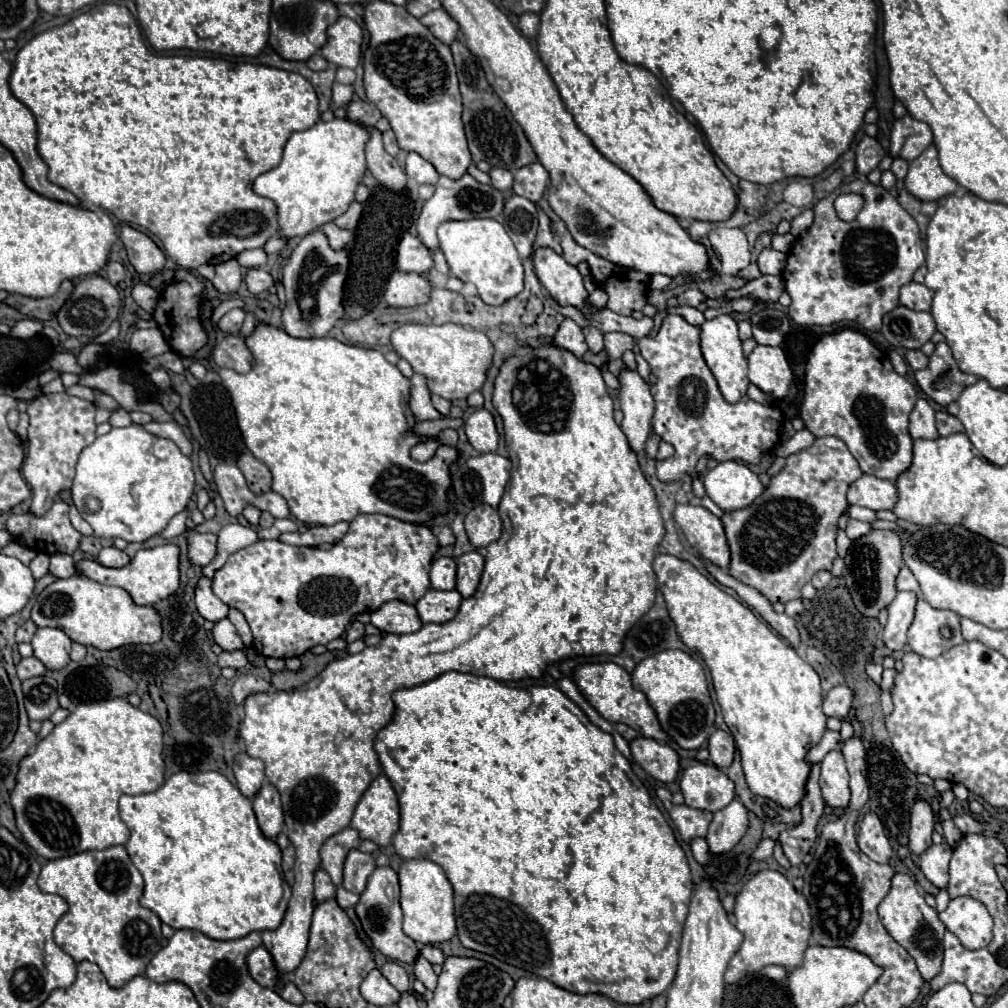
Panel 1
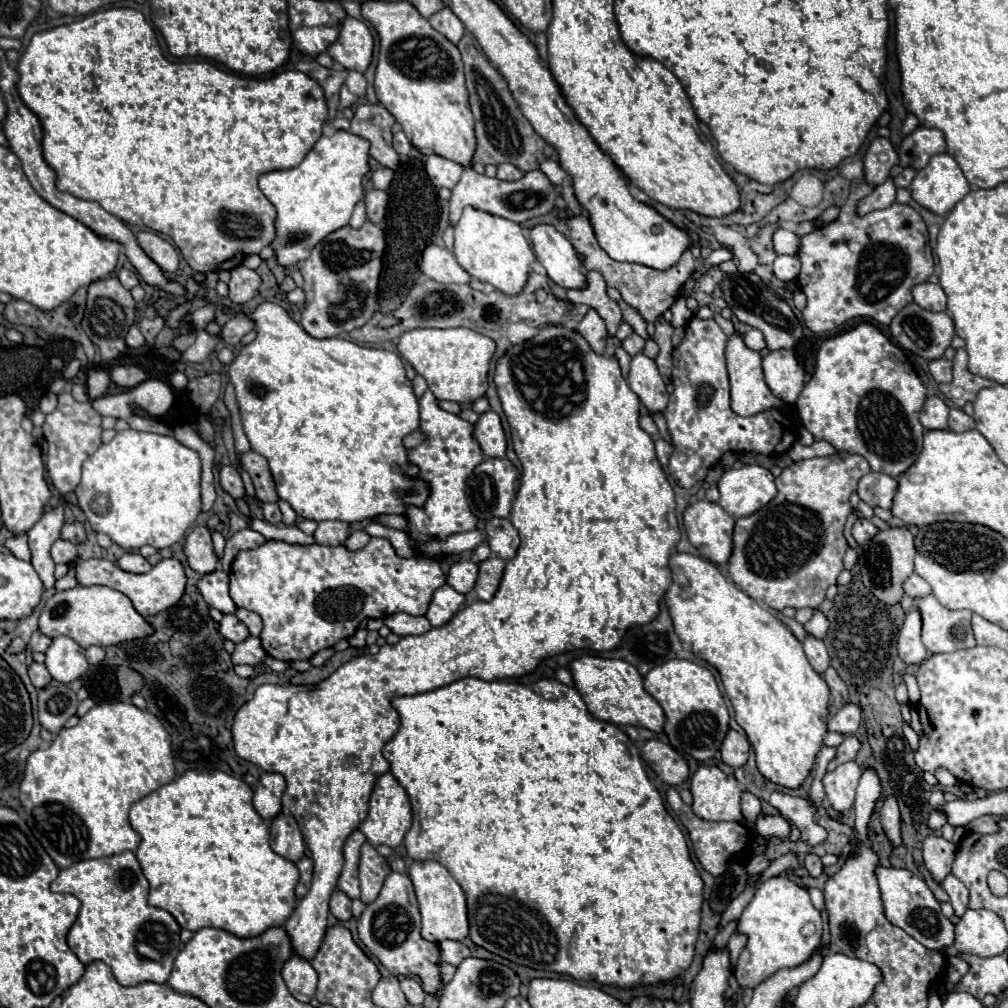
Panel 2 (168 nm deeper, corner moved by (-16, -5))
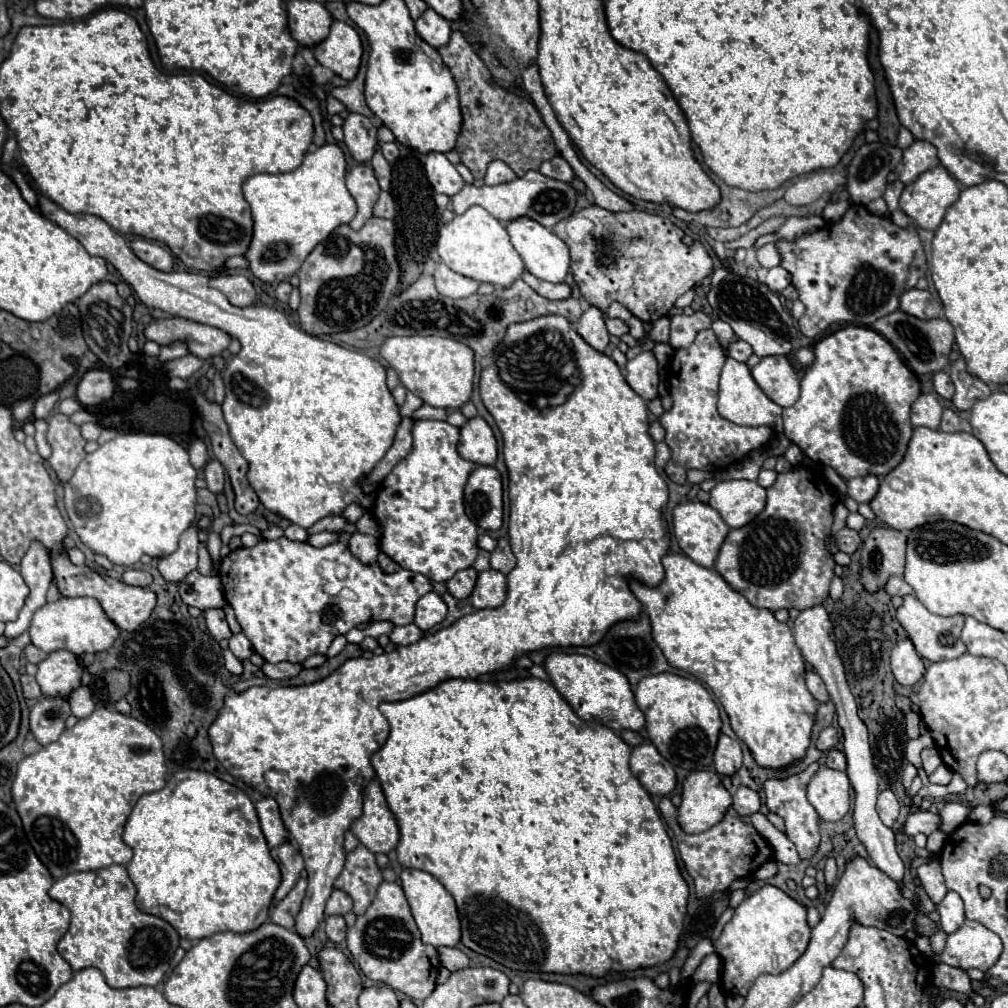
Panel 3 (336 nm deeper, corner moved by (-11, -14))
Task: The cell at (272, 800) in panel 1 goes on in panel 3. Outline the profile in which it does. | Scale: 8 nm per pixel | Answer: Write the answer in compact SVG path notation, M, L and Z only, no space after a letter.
M285 841L279 847L271 849L271 855L277 859L277 863L281 867L281 877L283 877L281 885L275 893L275 901L273 901L273 903L277 903L293 889L293 885L297 883L305 865L303 865L303 857L301 857L301 853L293 841Z

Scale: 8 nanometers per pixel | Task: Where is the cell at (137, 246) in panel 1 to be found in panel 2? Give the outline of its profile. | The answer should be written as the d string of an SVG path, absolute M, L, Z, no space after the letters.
M150 230L138 232L138 244L140 248L164 270L164 272L176 272L178 268L178 252L170 242L160 238L158 234Z

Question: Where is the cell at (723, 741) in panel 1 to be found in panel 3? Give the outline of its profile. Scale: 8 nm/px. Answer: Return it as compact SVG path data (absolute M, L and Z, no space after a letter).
M719 735L719 745L715 749L715 769L719 775L733 775L739 767L741 767L741 745L739 741L727 737L727 735Z

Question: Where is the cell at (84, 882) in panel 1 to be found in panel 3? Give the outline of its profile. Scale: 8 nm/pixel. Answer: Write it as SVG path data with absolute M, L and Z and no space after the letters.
M111 865L99 871L77 871L69 873L53 883L49 889L49 897L63 903L71 911L71 927L65 933L65 937L59 941L57 951L65 961L73 967L73 971L85 969L85 967L97 967L107 983L115 989L127 989L127 987L141 987L141 985L159 985L169 969L169 961L179 947L179 935L177 931L155 915L143 915L135 905L137 889L133 881L127 875L127 869L123 865Z

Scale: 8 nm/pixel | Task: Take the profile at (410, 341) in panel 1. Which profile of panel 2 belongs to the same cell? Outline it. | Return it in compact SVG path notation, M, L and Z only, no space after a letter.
M416 328L408 330L398 340L398 352L404 360L412 364L416 374L420 374L432 394L438 400L452 400L458 404L474 402L482 398L488 390L488 368L494 356L496 344L492 338L482 336L470 328Z

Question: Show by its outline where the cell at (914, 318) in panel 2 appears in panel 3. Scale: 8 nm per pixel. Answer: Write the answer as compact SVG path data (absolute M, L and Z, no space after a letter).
M895 311L883 319L877 319L871 327L877 333L881 333L901 353L901 357L907 361L907 365L919 375L941 371L949 363L947 359L949 359L949 353L953 347L953 327L947 319L923 321L923 319L917 319L903 311Z

